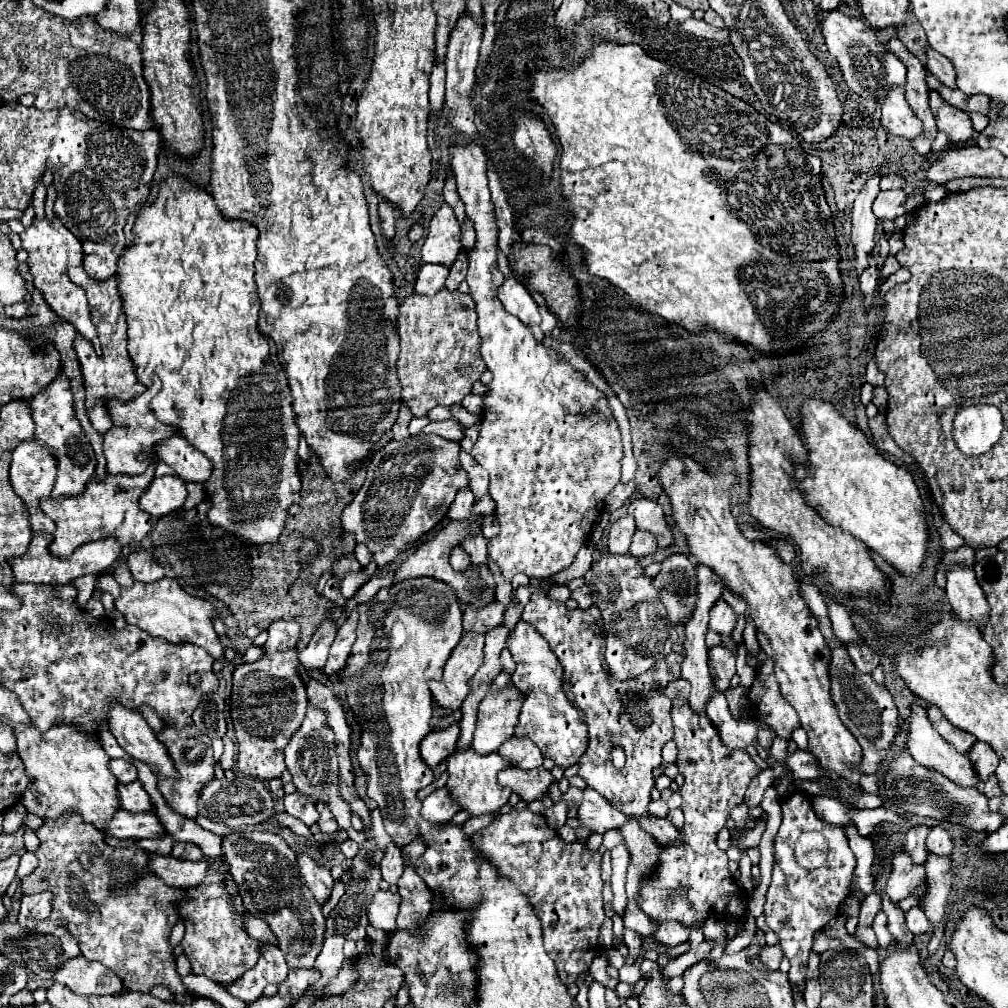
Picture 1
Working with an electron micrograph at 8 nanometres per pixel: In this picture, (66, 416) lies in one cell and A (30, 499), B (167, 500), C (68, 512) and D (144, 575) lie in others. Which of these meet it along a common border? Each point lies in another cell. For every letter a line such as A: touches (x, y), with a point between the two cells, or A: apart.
A: touches (53, 459)
B: apart
C: touches (75, 494)
D: apart

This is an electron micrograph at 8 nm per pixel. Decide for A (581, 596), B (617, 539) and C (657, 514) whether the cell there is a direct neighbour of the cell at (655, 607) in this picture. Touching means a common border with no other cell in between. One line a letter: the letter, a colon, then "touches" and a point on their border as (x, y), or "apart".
A: touches (590, 593)
B: touches (615, 554)
C: apart

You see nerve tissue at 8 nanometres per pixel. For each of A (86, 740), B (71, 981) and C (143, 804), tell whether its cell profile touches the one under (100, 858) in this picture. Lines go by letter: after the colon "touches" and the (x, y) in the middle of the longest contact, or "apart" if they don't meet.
A: touches (80, 816)
B: touches (107, 967)
C: apart

